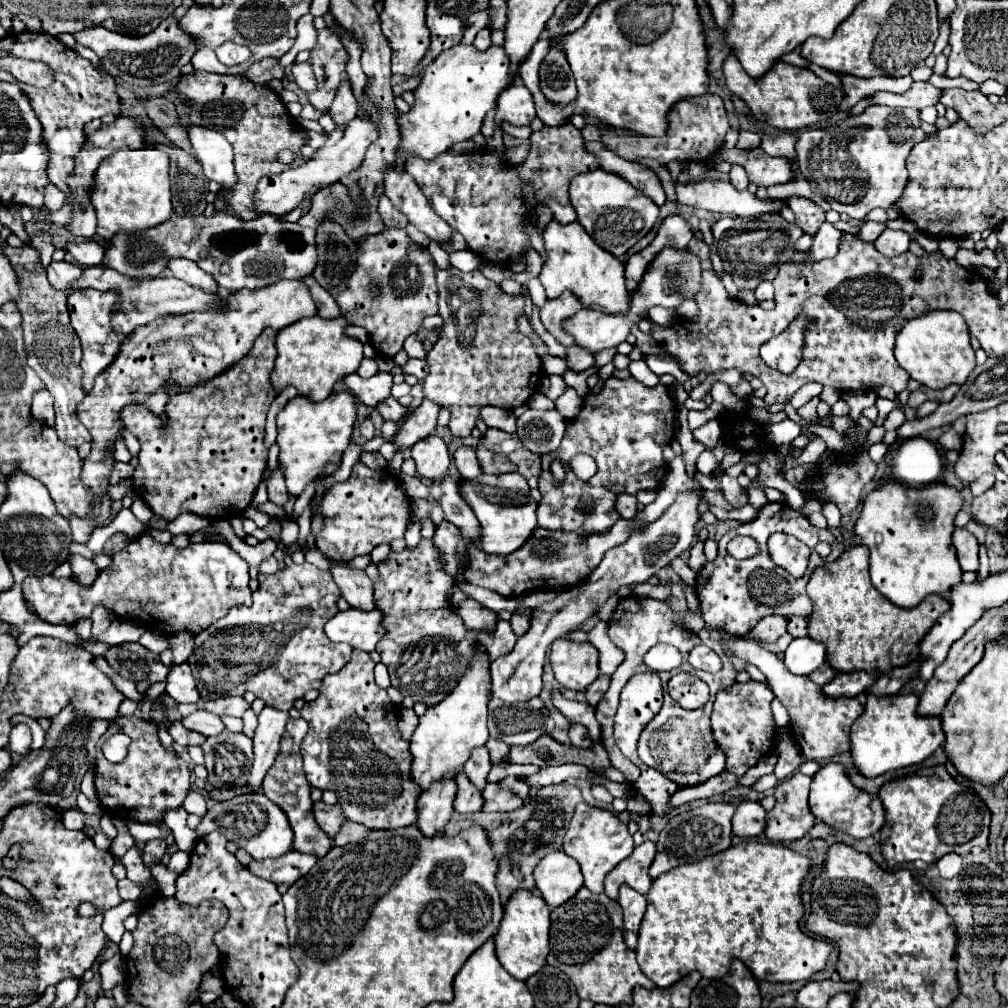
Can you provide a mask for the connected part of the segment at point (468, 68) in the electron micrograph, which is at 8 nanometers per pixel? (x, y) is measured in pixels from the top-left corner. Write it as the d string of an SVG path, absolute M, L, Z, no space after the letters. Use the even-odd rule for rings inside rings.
M456 45L450 51L442 51L434 63L424 69L424 79L414 89L414 105L406 115L398 117L402 141L398 145L394 167L404 173L404 165L410 157L436 159L446 153L454 143L462 143L480 133L484 115L496 107L498 95L510 83L510 59L502 47L490 47L480 53L474 45Z

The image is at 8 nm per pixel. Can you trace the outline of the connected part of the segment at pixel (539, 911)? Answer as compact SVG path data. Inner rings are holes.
M518 891L518 895L514 895L510 903L506 903L504 919L494 939L496 939L498 959L512 977L526 981L546 965L546 957L550 953L548 931L550 931L550 907L538 893Z

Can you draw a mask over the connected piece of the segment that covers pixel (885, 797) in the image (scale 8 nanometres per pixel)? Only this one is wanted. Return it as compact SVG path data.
M944 765L934 767L930 775L912 775L890 781L878 793L886 807L886 823L880 831L882 855L890 865L904 861L936 863L942 855L966 855L974 847L988 849L990 809L970 789L950 777Z

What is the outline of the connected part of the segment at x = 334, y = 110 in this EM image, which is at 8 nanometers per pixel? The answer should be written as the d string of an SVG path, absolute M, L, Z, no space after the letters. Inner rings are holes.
M344 79L340 83L336 99L330 107L330 115L334 117L336 125L346 125L346 123L350 123L350 119L356 117L356 111L358 111L358 105L356 105L356 97L352 93L352 83L350 83L350 79Z

